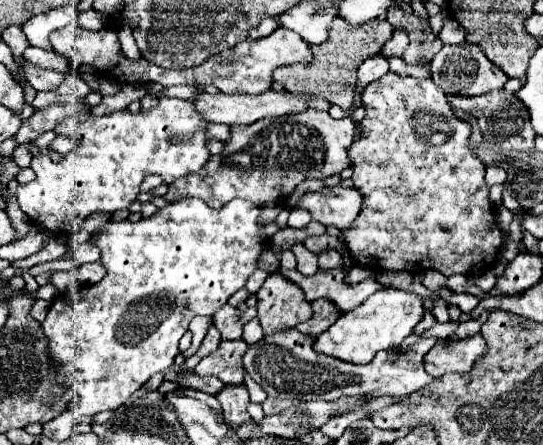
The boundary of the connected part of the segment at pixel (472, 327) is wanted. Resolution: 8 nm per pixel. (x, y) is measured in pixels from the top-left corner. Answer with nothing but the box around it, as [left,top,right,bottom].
[449,312,489,340]

